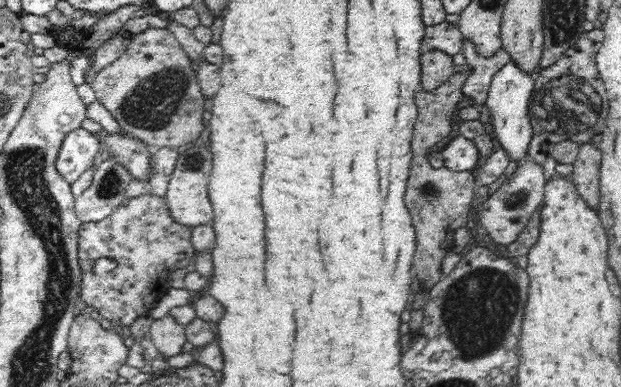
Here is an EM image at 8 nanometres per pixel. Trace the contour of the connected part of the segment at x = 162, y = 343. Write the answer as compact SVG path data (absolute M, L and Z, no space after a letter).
M167 313L161 319L152 322L148 332L160 357L175 357L183 351L186 342L184 325Z

